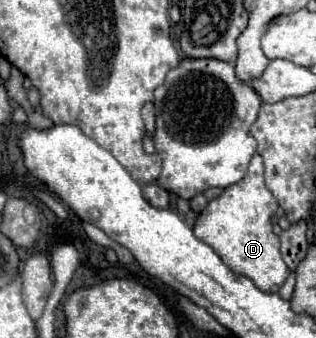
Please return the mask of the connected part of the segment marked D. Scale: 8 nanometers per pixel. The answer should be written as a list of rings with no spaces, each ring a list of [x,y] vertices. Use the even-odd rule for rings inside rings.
[[[254,155],[244,179],[226,187],[222,195],[212,199],[200,213],[194,223],[194,235],[210,245],[234,273],[252,279],[262,291],[276,293],[288,277],[288,267],[280,255],[280,241],[272,231],[272,215],[276,209],[278,203],[264,185],[262,157]]]

